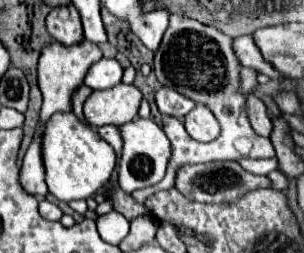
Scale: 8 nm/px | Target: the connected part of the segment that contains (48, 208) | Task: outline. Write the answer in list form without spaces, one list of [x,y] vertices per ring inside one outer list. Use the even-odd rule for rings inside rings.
[[[42,200],[42,202],[40,202],[40,214],[42,214],[46,220],[60,220],[60,218],[62,218],[62,210],[60,210],[56,204],[48,202],[48,200]]]

